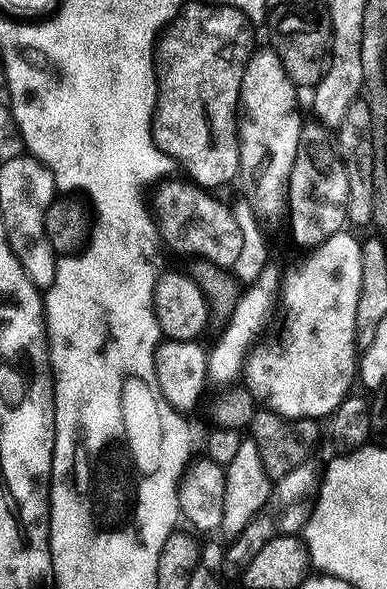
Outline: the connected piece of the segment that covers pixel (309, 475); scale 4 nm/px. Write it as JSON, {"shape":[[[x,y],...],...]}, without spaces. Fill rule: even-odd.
{"shape":[[[309,461],[298,465],[298,469],[290,469],[290,473],[286,473],[286,477],[275,480],[264,508],[253,517],[250,525],[246,525],[246,529],[242,529],[240,535],[235,536],[227,544],[226,559],[231,566],[233,563],[237,569],[247,567],[248,562],[258,554],[258,549],[262,549],[262,545],[266,545],[266,541],[270,541],[275,535],[296,535],[303,532],[304,522],[307,521],[308,515],[312,511],[313,502],[322,482],[321,472],[318,467],[316,471],[314,463]]]}

